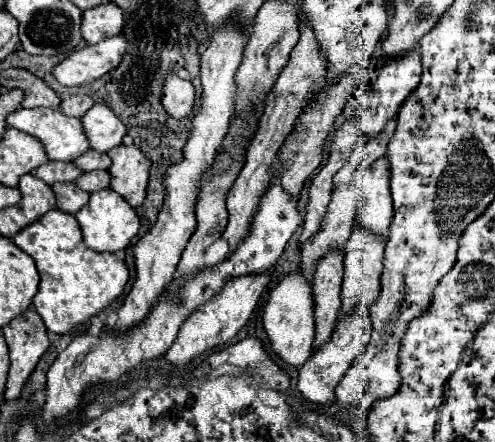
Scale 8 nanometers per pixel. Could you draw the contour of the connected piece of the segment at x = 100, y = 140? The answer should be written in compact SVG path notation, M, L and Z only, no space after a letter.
M94 104L82 118L84 132L98 152L108 152L122 144L124 136L128 134L128 128L124 122L104 104Z

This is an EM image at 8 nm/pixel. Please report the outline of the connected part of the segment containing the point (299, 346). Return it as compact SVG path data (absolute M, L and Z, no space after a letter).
M288 274L272 292L264 308L264 332L268 334L272 352L288 366L300 368L312 354L314 340L314 312L312 312L312 286L304 282L302 274Z

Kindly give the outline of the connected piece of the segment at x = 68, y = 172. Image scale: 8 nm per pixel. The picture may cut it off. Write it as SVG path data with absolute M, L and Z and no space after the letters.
M48 162L40 168L34 170L34 176L48 182L50 186L56 182L74 182L76 178L80 178L80 174L84 174L84 170L76 168L74 162Z

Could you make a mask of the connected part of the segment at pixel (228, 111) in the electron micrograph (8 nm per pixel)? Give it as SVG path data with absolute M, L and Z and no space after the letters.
M220 28L220 32L212 32L208 48L200 54L200 78L202 78L202 100L196 116L192 118L192 132L184 146L184 160L172 164L164 174L166 198L158 214L158 222L152 230L142 236L134 244L134 258L136 258L136 282L132 284L130 294L126 296L124 304L118 308L118 322L114 326L116 334L128 334L134 326L146 320L148 312L152 310L154 302L160 294L166 292L168 284L174 278L178 260L196 228L194 216L194 200L200 174L214 162L214 156L228 132L228 124L234 114L234 100L236 100L236 68L240 66L244 44L248 42L244 32L236 32L236 28Z

